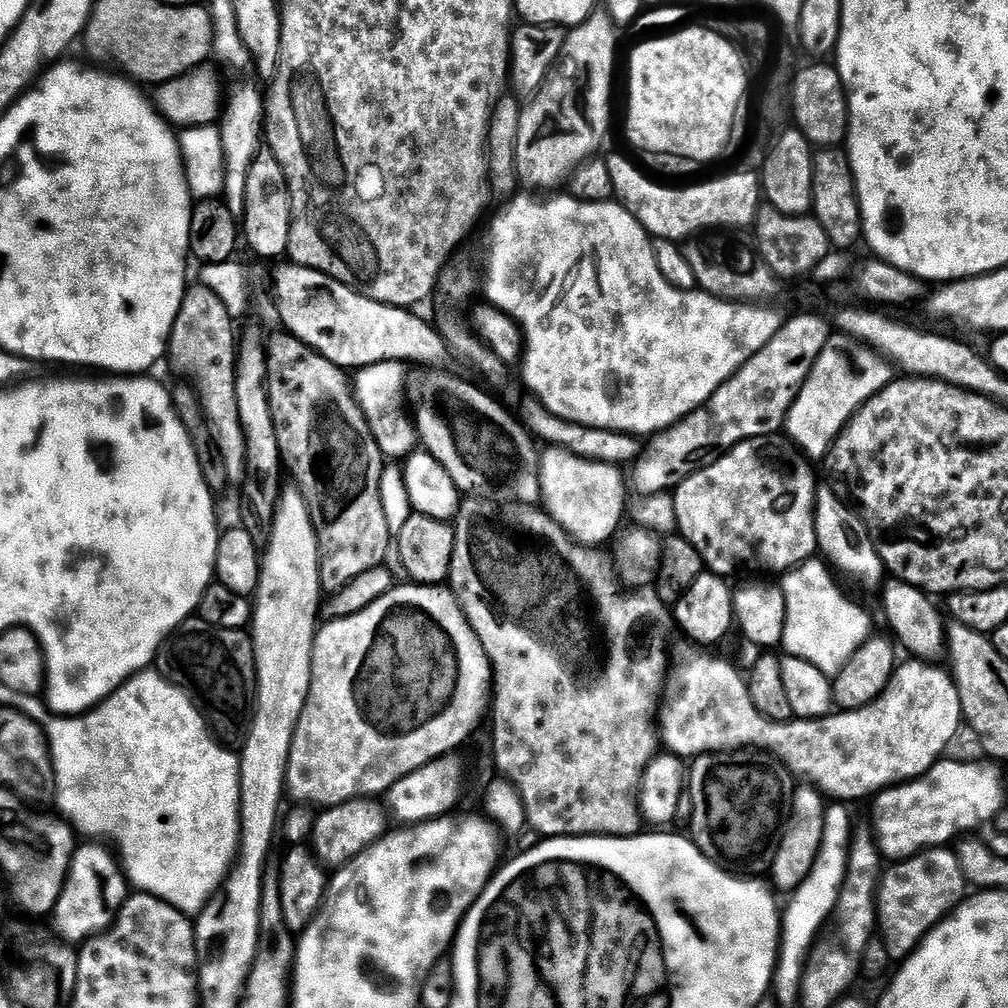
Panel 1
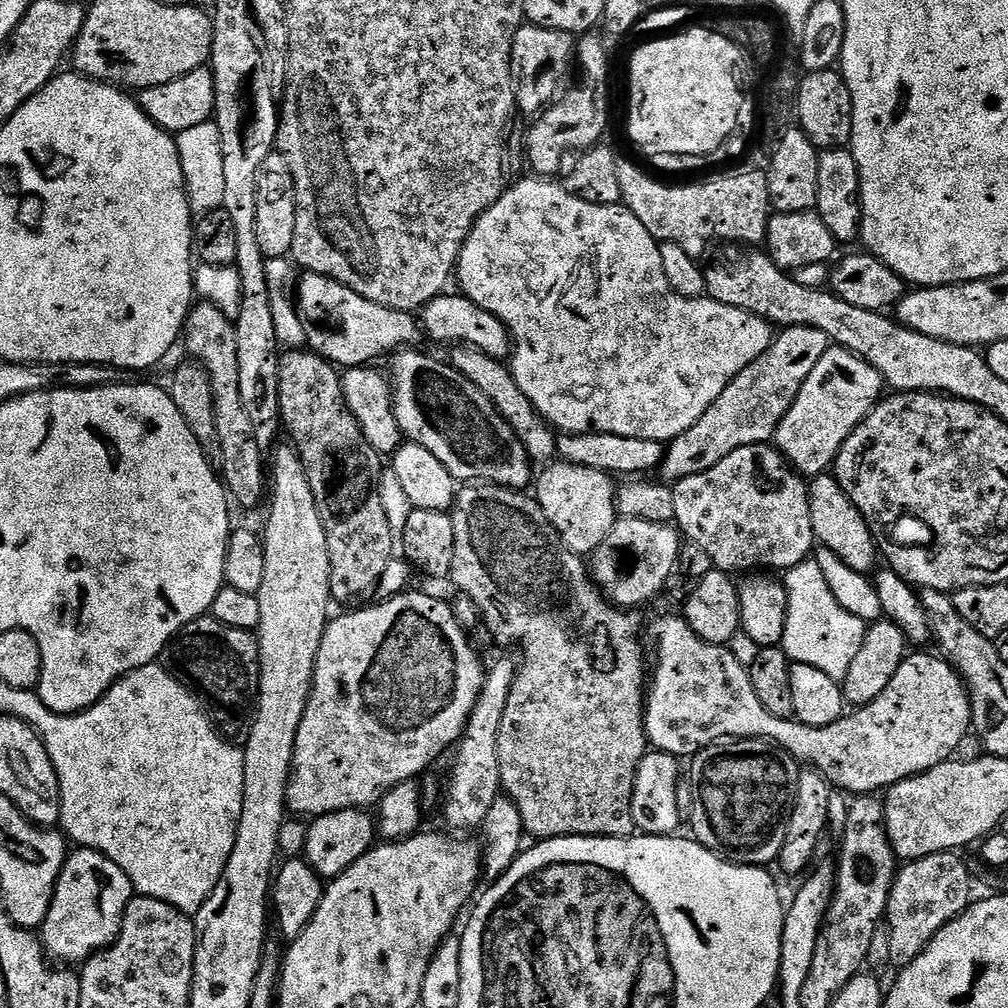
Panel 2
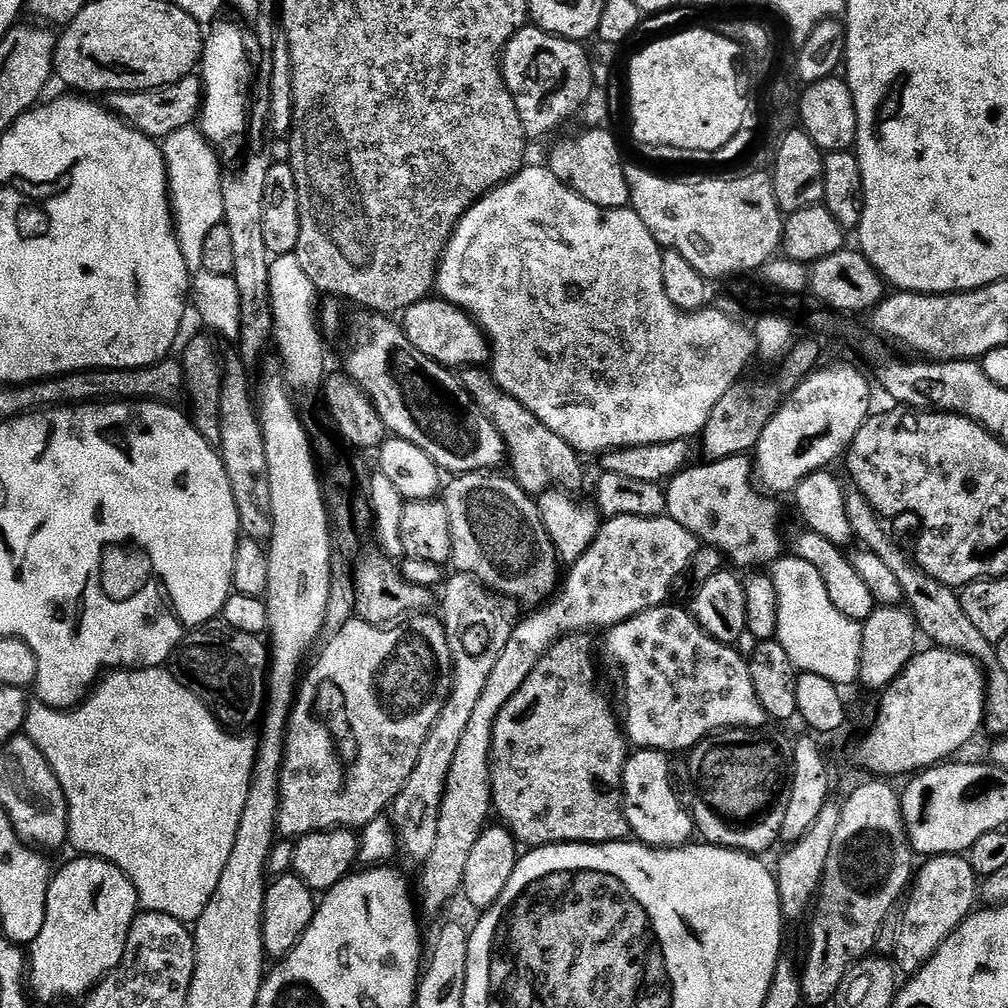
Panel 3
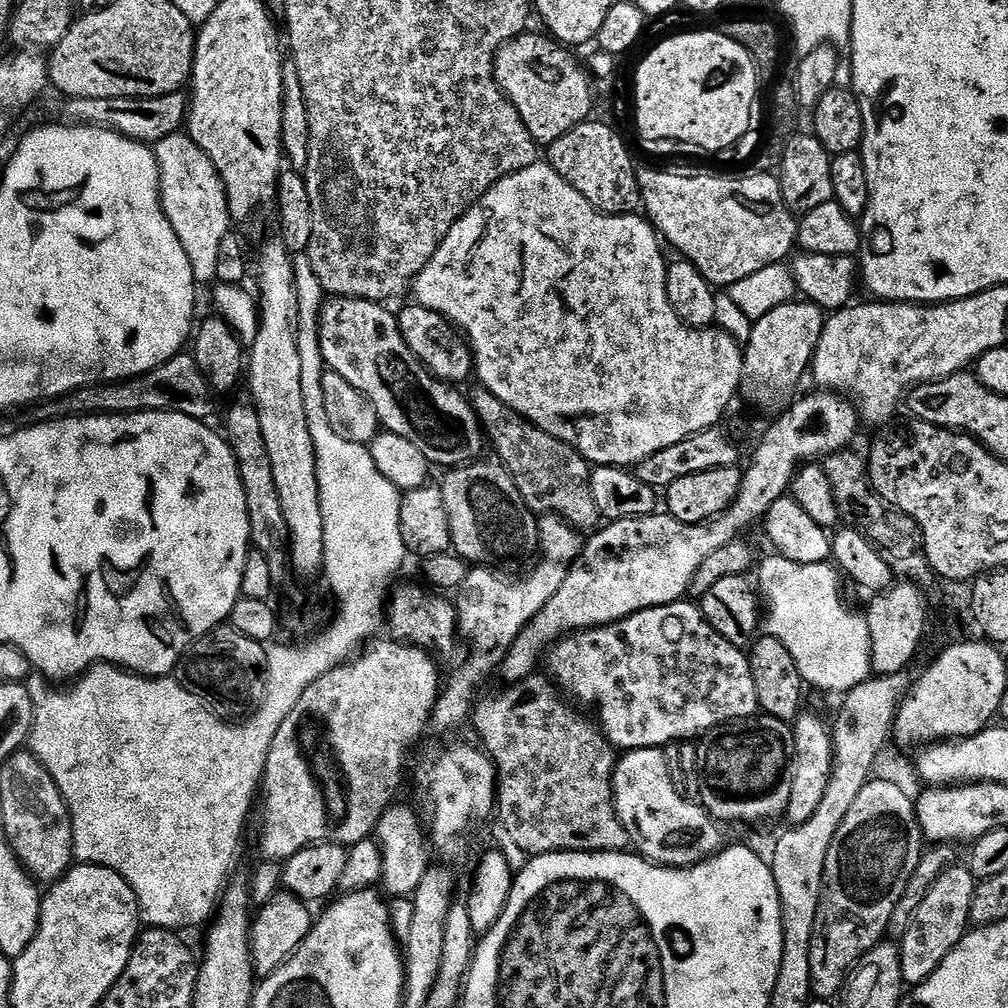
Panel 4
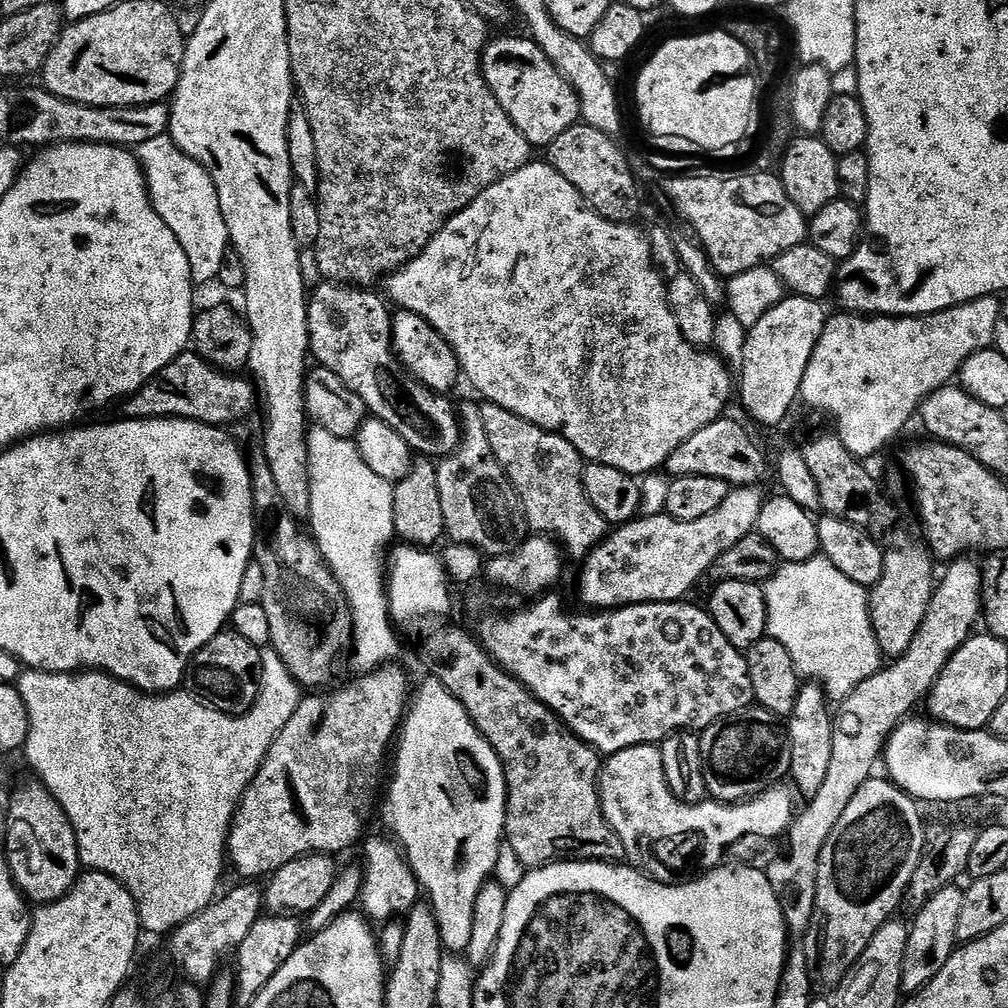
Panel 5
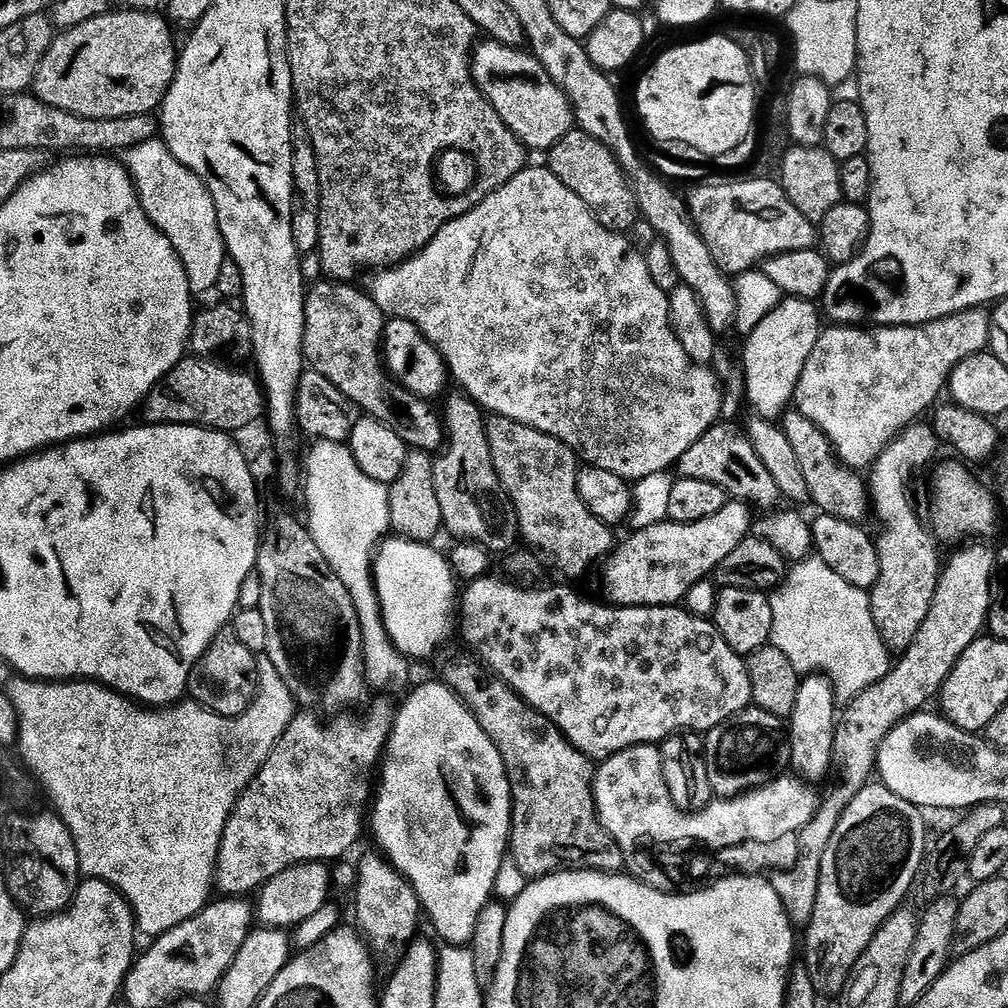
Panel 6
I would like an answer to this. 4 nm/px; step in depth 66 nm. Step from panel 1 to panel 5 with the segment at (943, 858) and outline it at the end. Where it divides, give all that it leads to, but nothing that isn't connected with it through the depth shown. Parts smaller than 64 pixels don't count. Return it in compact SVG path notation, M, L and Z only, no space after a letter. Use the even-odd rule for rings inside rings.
M949 886L938 890L911 917L906 954L902 962L901 993L915 994L923 990L936 977L938 970L942 970L942 966L946 966L946 962L956 951L958 947L956 938L958 918L961 917L964 896L963 891L957 888L956 886Z

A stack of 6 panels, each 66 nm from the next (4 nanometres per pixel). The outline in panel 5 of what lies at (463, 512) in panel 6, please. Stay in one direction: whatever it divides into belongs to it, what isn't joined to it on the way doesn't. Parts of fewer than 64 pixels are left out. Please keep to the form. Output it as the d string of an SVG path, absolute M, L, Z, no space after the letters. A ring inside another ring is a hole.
M480 404L459 405L458 421L462 429L460 444L448 456L436 464L438 474L438 495L442 497L442 514L444 515L444 531L455 543L468 544L486 542L484 534L492 532L494 514L498 516L500 526L510 524L510 496L516 496L514 488L508 483L499 462L496 461L490 441L482 426Z

